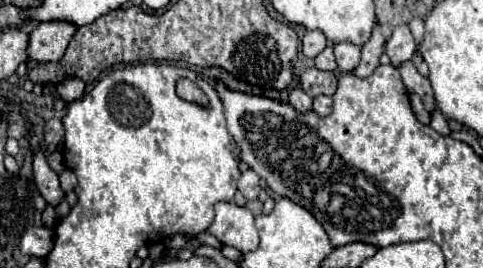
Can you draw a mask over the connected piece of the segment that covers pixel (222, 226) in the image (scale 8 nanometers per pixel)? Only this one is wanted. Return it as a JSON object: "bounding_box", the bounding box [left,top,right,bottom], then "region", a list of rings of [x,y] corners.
{"bounding_box":[207,202,259,252],"region":[[[233,202],[215,204],[215,220],[207,228],[225,246],[233,246],[241,252],[253,252],[259,246],[259,234],[249,208],[241,208]]]}

